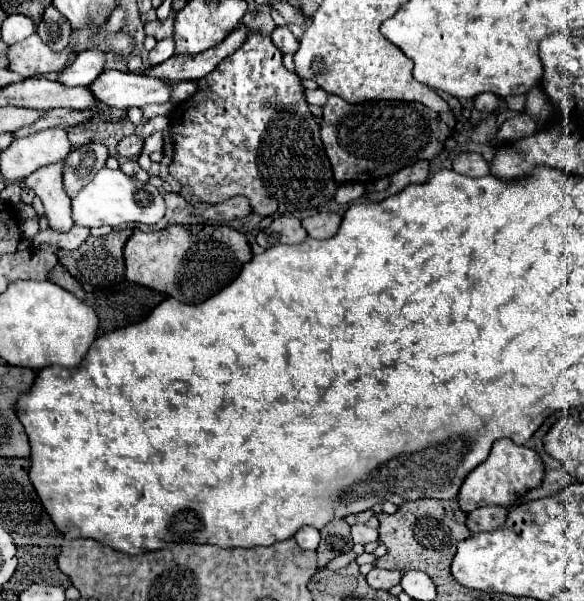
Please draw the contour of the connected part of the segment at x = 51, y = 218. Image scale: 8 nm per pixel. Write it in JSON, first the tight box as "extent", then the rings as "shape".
{"extent":[23,163,73,233],"shape":[[[63,163],[41,167],[39,171],[31,173],[23,181],[23,185],[35,191],[35,195],[43,201],[49,229],[65,233],[73,227],[73,221],[71,221],[71,199],[61,183],[61,167]]]}

